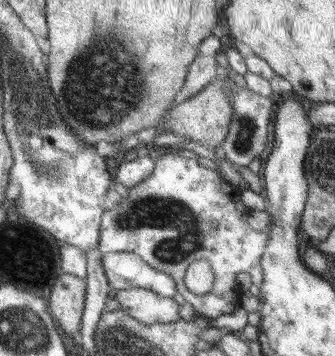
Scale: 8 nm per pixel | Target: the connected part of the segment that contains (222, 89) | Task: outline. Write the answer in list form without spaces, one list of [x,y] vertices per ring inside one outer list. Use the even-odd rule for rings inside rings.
[[[221,52],[215,60],[219,65],[217,79],[210,81],[197,96],[183,101],[181,104],[174,105],[172,113],[168,113],[166,116],[168,124],[166,129],[168,131],[185,136],[186,140],[198,142],[199,144],[205,142],[212,145],[212,150],[216,150],[216,147],[220,146],[228,136],[230,120],[232,120],[232,115],[234,115],[231,84],[226,81],[229,78],[227,70],[230,70],[227,57],[224,52]]]

